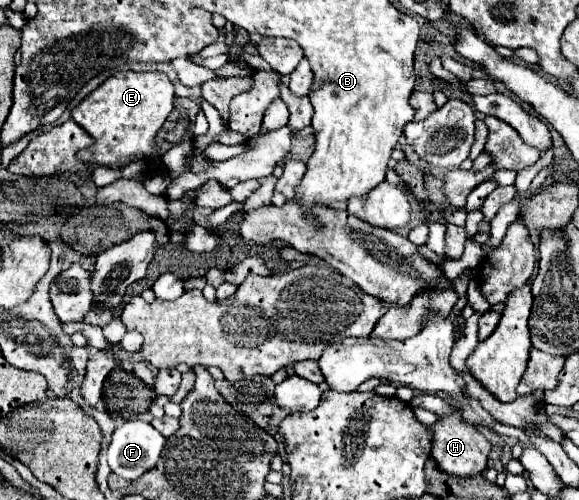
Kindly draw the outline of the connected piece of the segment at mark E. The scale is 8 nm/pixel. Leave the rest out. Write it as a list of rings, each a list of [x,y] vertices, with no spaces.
[[[118,72],[116,76],[110,76],[106,82],[102,82],[94,92],[90,92],[74,110],[72,118],[78,122],[92,138],[94,144],[82,152],[78,152],[78,160],[86,164],[100,164],[100,166],[126,166],[136,160],[144,160],[146,157],[155,156],[159,149],[154,142],[158,130],[162,128],[164,120],[174,108],[174,86],[162,72]]]

